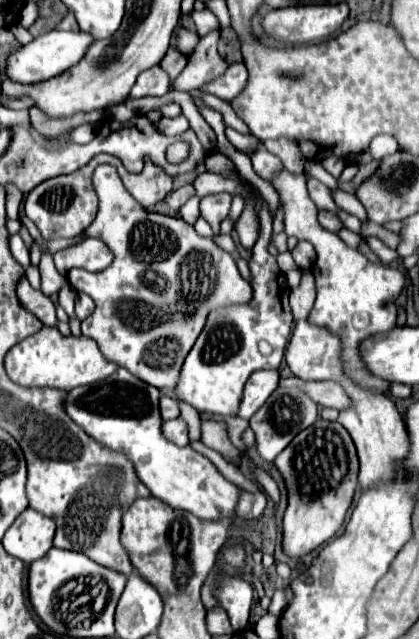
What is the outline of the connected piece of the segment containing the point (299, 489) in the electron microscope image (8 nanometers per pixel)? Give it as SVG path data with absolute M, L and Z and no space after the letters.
M318 418L308 430L276 456L274 464L288 488L288 508L284 512L284 552L302 558L322 542L328 542L342 526L358 486L358 456L348 430L340 422Z

